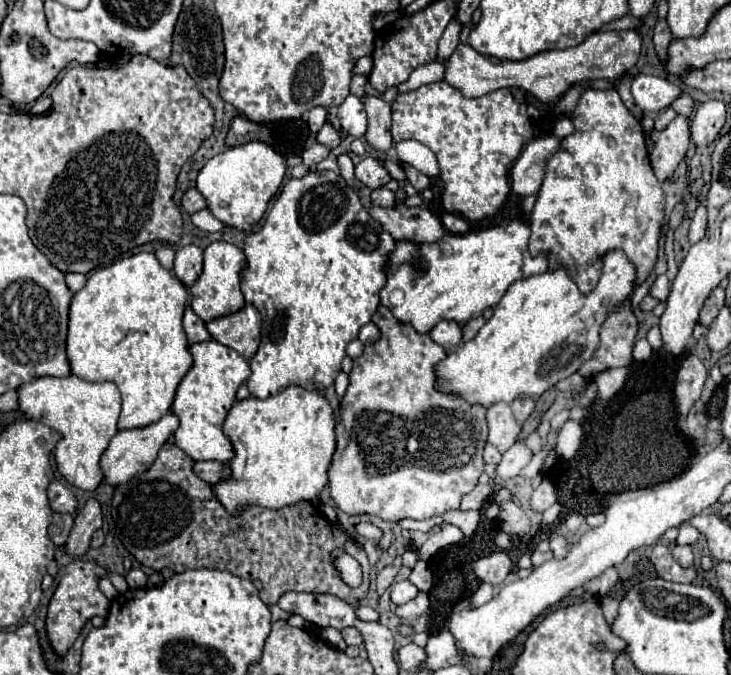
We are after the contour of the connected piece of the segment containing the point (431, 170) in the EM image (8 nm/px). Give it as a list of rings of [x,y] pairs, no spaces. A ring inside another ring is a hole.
[[[402,140],[402,142],[394,144],[394,146],[396,146],[400,162],[414,166],[418,172],[422,172],[422,174],[426,174],[430,178],[440,174],[434,152],[428,146],[420,144],[420,142],[414,142],[414,140]]]

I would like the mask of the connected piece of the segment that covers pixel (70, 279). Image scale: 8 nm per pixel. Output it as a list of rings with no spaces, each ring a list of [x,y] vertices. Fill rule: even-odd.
[[[72,272],[72,274],[66,274],[66,284],[72,292],[78,292],[84,284],[86,284],[86,276],[84,274],[78,274],[78,272]]]

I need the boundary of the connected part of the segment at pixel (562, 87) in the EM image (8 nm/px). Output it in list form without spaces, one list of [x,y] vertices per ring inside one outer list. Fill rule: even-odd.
[[[608,30],[608,32],[594,32],[582,44],[566,50],[548,50],[540,52],[532,58],[520,62],[500,62],[492,64],[486,56],[478,54],[468,44],[458,44],[452,58],[444,60],[444,80],[462,92],[466,98],[478,98],[490,94],[498,88],[514,86],[520,90],[530,92],[540,102],[554,106],[558,96],[564,94],[572,84],[582,80],[596,80],[596,78],[618,78],[626,70],[630,70],[640,56],[640,34],[628,30]]]

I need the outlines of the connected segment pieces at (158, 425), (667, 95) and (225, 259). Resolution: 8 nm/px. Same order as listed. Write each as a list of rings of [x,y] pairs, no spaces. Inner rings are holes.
[[[170,412],[170,414],[162,416],[158,422],[150,424],[150,426],[118,432],[118,434],[110,440],[108,448],[104,450],[104,454],[102,454],[102,458],[100,458],[100,466],[102,466],[102,472],[104,472],[104,482],[106,482],[106,484],[112,484],[112,486],[118,486],[118,484],[122,484],[122,482],[128,482],[134,474],[140,474],[140,472],[144,472],[144,470],[148,470],[148,468],[154,464],[158,450],[160,450],[162,444],[174,434],[176,428],[178,428],[178,418]]]
[[[638,74],[632,80],[632,96],[634,104],[642,112],[658,112],[662,108],[668,108],[682,90],[672,84],[668,78],[662,76],[648,76],[648,74]]]
[[[212,242],[204,250],[204,272],[200,274],[198,282],[190,288],[192,292],[192,310],[204,320],[210,322],[214,318],[234,314],[244,306],[244,296],[240,290],[240,272],[246,268],[246,256],[244,252],[230,244],[230,242]]]

